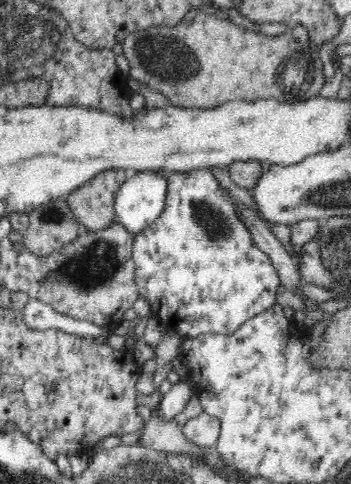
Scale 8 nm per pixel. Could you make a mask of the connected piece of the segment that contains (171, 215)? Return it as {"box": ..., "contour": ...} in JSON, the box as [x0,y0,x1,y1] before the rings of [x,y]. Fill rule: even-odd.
{"box":[132,169,280,338],"contour":[[[199,169],[189,173],[173,173],[165,176],[167,181],[166,205],[161,216],[151,226],[147,226],[141,233],[135,235],[132,244],[132,264],[135,265],[135,284],[139,287],[140,296],[148,300],[150,312],[158,320],[159,325],[166,332],[177,333],[183,338],[195,338],[199,335],[224,335],[237,330],[247,319],[271,308],[277,301],[277,287],[280,285],[278,270],[274,267],[269,255],[255,244],[251,227],[245,223],[245,219],[235,214],[229,194],[219,186],[219,182],[210,170]]]}

